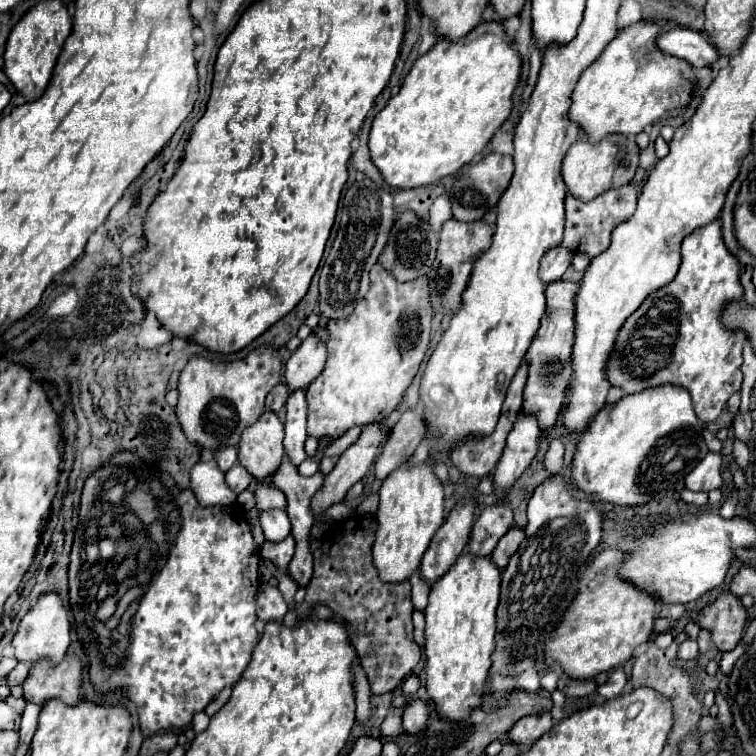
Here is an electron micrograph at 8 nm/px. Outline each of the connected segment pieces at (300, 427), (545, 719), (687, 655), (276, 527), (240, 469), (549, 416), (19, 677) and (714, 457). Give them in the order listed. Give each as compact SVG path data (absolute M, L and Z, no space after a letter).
M300 388L296 392L290 392L288 402L286 402L286 436L284 436L284 450L290 456L292 464L298 466L304 458L304 440L308 438L306 432L306 414L308 414L308 406L306 406L306 392Z
M544 710L544 714L530 714L528 718L520 718L520 722L516 722L516 726L512 726L510 740L516 744L530 744L534 740L538 740L544 732L548 732L554 726L550 710Z
M686 640L680 644L680 650L678 650L678 658L682 660L694 660L698 656L698 644L696 640Z
M266 510L260 514L260 524L266 540L280 542L290 534L290 522L286 510Z
M236 464L226 472L226 484L234 494L244 492L252 482L252 474L248 474L248 470L244 470L244 466Z
M560 278L560 282L550 282L546 286L546 312L526 352L526 358L530 362L530 374L528 374L528 382L524 388L522 410L526 414L538 416L542 432L548 432L554 426L560 414L560 406L564 402L564 390L568 386L568 378L572 374L568 358L570 358L572 342L574 342L574 294L576 290L578 290L578 282L564 280L564 278Z
M18 662L18 666L8 674L8 686L16 686L16 684L22 684L24 678L28 676L28 670L30 670L30 662Z
M708 452L700 464L684 478L686 488L698 492L710 492L710 490L722 488L724 480L720 476L720 466L722 466L722 454L720 452Z

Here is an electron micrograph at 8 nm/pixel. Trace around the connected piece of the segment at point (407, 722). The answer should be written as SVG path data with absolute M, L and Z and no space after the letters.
M412 700L404 708L402 724L404 724L404 730L408 734L418 734L420 730L424 730L428 720L430 720L430 706L426 702L422 702L422 700Z

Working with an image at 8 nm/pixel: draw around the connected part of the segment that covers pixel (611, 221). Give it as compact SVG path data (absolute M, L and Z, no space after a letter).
M628 182L618 190L606 190L604 194L600 194L600 198L592 198L592 202L580 202L580 198L572 198L572 194L568 194L562 244L572 252L584 252L590 258L598 256L610 246L612 228L622 220L630 218L630 214L636 210L636 198L638 198L638 190L634 182Z

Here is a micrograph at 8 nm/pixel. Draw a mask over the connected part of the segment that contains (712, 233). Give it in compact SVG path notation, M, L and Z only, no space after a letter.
M714 220L700 230L694 230L682 242L682 264L676 278L668 286L650 294L622 326L608 366L610 384L620 386L626 394L640 392L658 384L682 386L692 396L696 416L702 422L716 420L722 414L722 408L726 406L728 398L738 392L742 384L742 346L748 336L744 330L726 328L722 322L726 306L732 302L740 302L742 296L744 288L740 284L740 262L722 240L720 220Z

